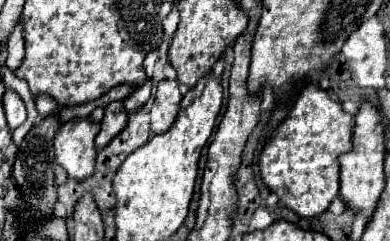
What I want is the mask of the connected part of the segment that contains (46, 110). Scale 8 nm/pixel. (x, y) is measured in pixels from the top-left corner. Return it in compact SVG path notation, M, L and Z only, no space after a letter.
M37 95L35 97L35 107L37 107L37 111L39 111L39 115L41 117L47 117L47 115L53 115L53 113L57 113L57 103L53 101L53 97L49 97L49 95Z

